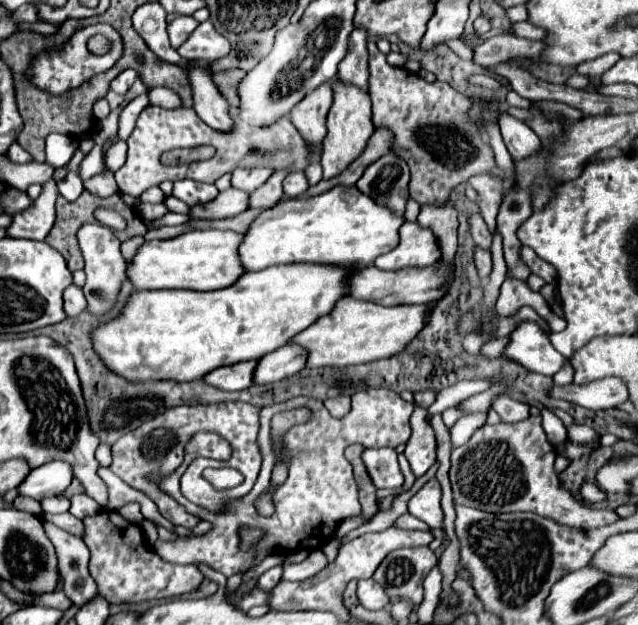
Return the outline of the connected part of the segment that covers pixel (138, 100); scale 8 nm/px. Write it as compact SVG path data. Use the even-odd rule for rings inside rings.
M143 93L143 95L135 97L133 101L129 101L129 105L119 115L119 137L123 137L127 141L127 133L133 131L135 121L137 121L137 117L143 111L145 105L149 105L147 103L147 93Z

